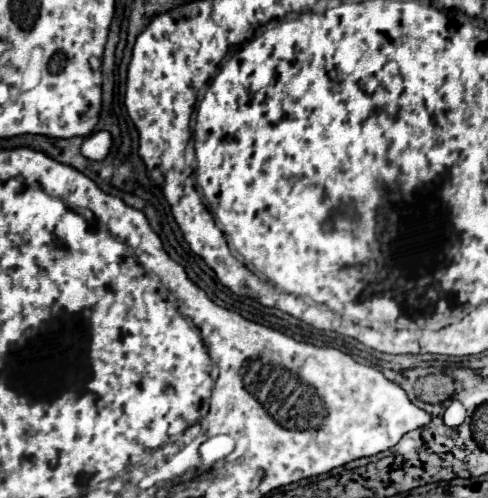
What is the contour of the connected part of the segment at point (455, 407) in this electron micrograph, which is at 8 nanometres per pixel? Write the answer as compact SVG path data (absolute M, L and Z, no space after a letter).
M454 400L444 412L444 424L452 426L452 428L460 426L464 422L464 418L466 418L466 410L464 410L464 406L458 400Z

